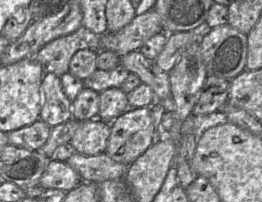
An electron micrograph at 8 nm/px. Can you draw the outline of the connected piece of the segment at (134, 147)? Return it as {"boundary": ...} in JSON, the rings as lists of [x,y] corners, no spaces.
{"boundary":[[[129,107],[110,126],[105,153],[128,166],[156,141],[150,107]]]}

